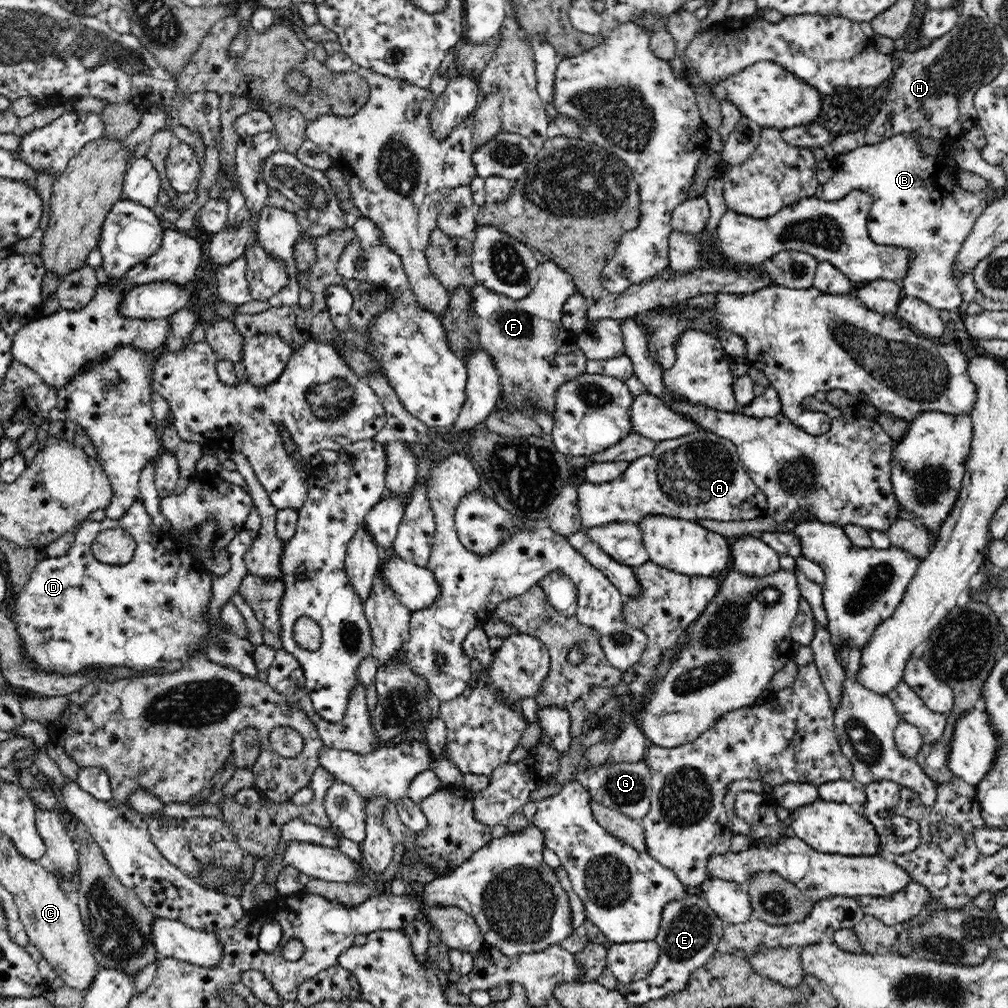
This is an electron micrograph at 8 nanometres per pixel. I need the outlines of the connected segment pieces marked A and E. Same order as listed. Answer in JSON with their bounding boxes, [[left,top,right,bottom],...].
[[577,430,768,529],[623,895,726,1005]]

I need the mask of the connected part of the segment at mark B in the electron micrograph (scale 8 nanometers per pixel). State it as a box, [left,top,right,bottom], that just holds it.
[818,134,986,313]

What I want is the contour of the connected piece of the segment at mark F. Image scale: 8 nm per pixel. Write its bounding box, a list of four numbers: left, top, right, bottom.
[471,259,587,418]

